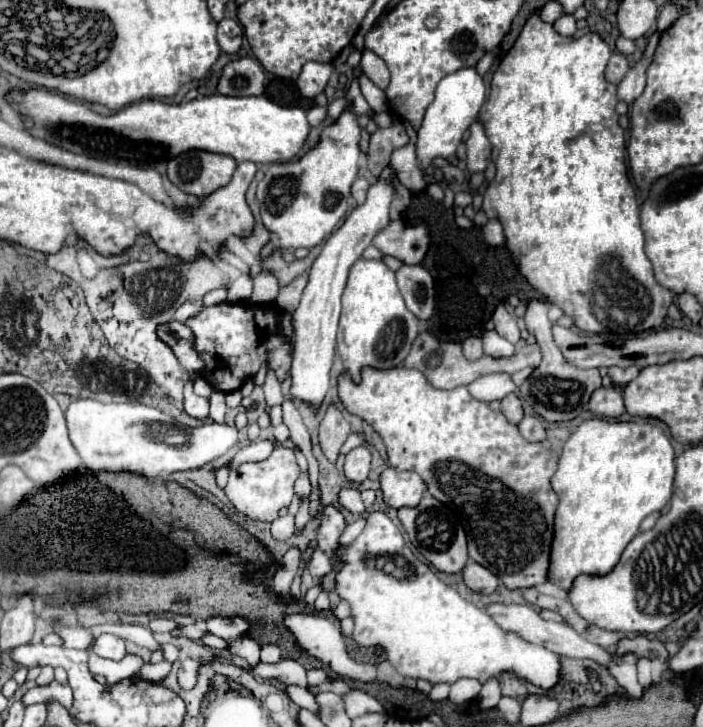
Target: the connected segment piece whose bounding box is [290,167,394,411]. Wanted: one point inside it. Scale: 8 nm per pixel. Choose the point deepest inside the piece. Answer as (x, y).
(316, 320)

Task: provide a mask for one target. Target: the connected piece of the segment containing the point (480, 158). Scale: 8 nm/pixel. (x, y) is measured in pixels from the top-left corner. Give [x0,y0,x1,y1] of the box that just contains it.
[466,123,492,173]

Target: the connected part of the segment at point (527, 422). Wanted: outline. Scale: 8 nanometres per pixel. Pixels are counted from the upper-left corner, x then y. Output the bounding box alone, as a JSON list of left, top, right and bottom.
[518,415,546,443]

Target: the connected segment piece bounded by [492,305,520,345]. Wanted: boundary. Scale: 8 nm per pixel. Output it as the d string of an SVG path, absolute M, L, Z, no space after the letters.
M498 305L494 315L492 315L492 321L496 325L496 333L502 335L504 339L508 339L510 343L518 343L520 341L520 329L516 325L516 319L504 309L504 305Z

